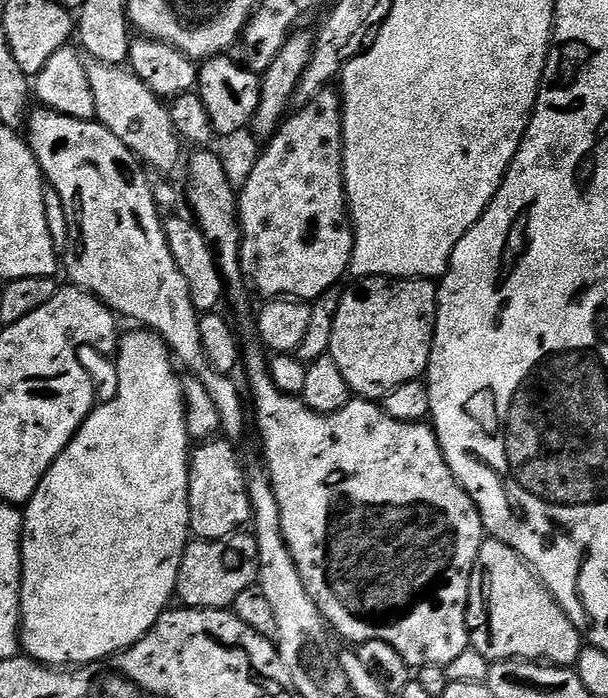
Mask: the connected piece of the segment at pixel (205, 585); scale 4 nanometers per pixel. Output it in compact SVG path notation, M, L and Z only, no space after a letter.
M237 534L221 540L193 539L185 547L178 570L176 596L186 608L231 609L242 590L253 587L260 575L260 551L255 535Z

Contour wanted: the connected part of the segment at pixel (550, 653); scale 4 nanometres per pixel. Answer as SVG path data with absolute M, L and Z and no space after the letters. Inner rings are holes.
M485 539L478 550L476 568L468 595L468 635L470 644L489 662L534 660L575 665L580 657L582 633L572 625L562 606L553 598L531 564L506 542Z

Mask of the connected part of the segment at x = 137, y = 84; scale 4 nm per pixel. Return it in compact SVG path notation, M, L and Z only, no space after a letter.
M85 55L83 61L86 78L94 90L96 120L106 125L110 134L114 134L114 138L136 153L149 169L172 174L170 172L180 164L182 141L176 133L169 105L136 77L131 67L98 62L98 58L90 55Z

